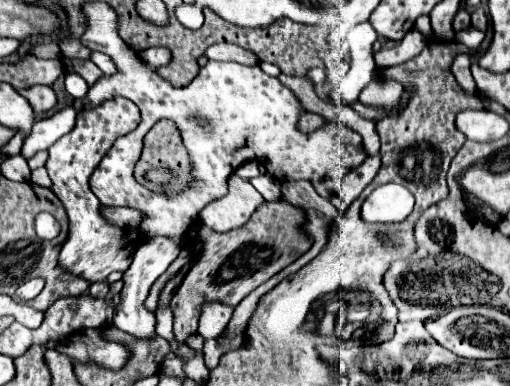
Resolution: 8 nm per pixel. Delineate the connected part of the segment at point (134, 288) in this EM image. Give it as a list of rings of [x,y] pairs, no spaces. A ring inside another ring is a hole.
[[[148,238],[144,242],[138,244],[136,252],[132,254],[132,262],[128,266],[128,270],[122,274],[122,282],[124,282],[124,288],[120,292],[120,304],[116,306],[116,314],[114,314],[114,324],[136,336],[136,338],[152,338],[156,332],[154,332],[154,324],[156,324],[156,318],[154,314],[144,306],[146,298],[148,298],[148,292],[152,288],[152,284],[168,270],[168,266],[178,258],[180,254],[180,246],[176,242],[172,242],[170,238]]]

